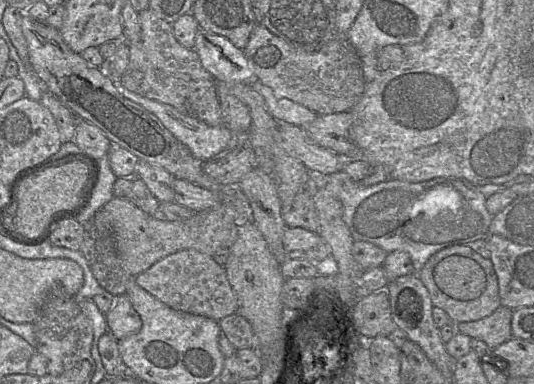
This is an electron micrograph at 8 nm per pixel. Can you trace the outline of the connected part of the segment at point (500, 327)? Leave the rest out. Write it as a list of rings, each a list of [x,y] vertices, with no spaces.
[[[500,306],[491,315],[473,322],[458,323],[458,332],[472,339],[483,341],[494,349],[512,338],[513,310]]]

